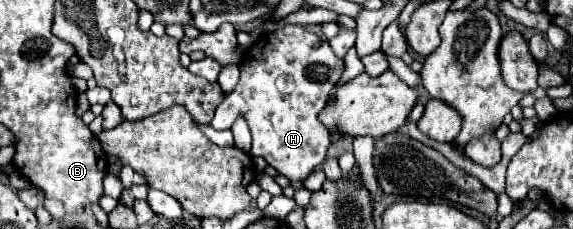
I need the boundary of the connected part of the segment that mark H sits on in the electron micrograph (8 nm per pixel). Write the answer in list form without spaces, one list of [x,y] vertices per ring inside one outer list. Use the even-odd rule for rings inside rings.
[[[285,25],[283,29],[263,35],[257,39],[253,47],[249,47],[241,61],[241,79],[231,93],[225,93],[225,99],[215,111],[211,127],[217,131],[231,129],[237,115],[241,115],[251,129],[253,145],[251,155],[263,157],[271,167],[275,167],[281,175],[285,175],[291,183],[303,181],[313,169],[317,169],[327,155],[327,147],[331,145],[327,129],[321,125],[317,115],[327,103],[327,95],[333,85],[339,81],[343,73],[343,61],[333,53],[333,49],[315,33],[309,33],[305,27]]]

